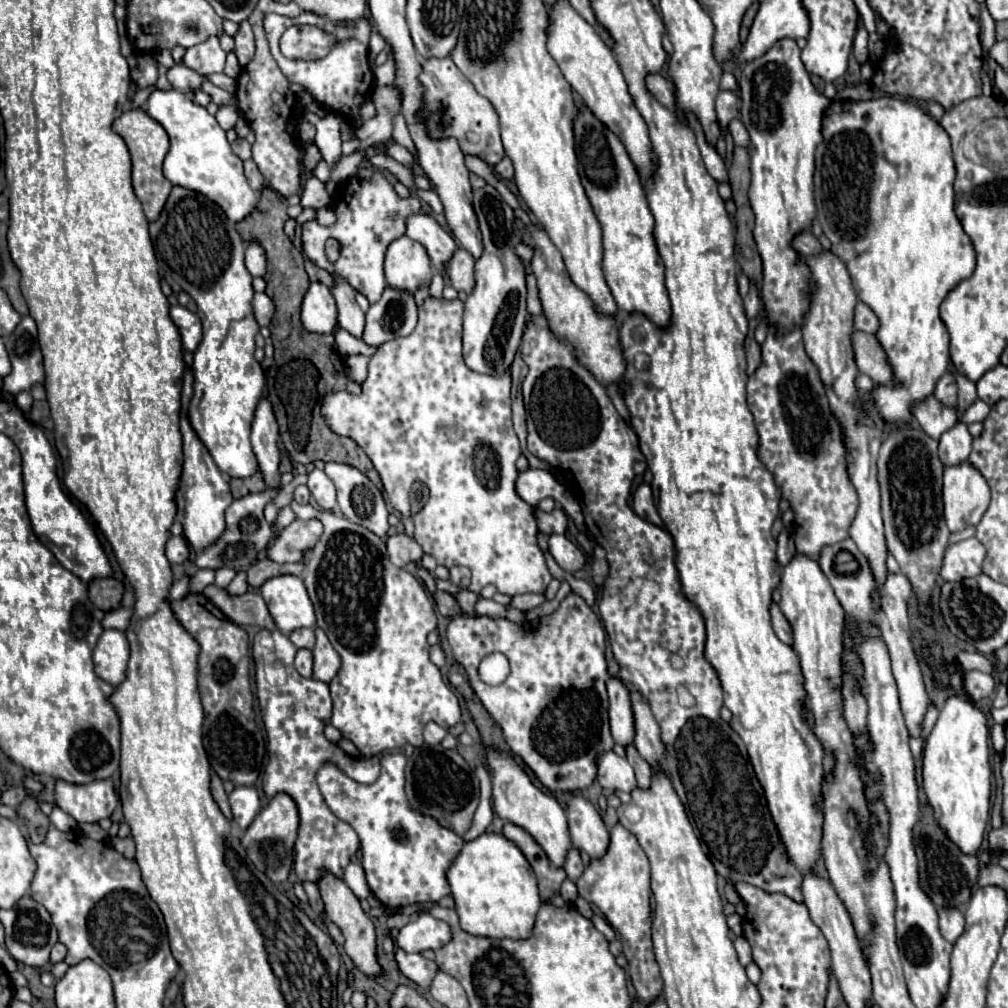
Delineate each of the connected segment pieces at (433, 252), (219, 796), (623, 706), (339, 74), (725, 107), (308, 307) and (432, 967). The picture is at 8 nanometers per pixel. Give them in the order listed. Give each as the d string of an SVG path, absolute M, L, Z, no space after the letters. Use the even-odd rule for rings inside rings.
M428 211L412 213L406 219L406 235L410 239L420 241L426 247L426 251L432 259L432 265L440 273L444 273L444 265L448 263L448 259L456 251L456 241L452 239L450 233L446 233L440 227L440 223Z
M212 775L212 785L210 785L210 789L212 789L212 797L214 797L216 805L220 807L222 815L232 821L232 811L230 811L228 795L226 795L226 791L224 791L224 787L222 787L222 779L220 779L218 775Z
M612 677L608 681L608 697L610 697L610 729L612 737L618 745L628 747L634 743L634 711L630 701L630 691Z
M270 13L264 19L264 29L266 29L266 37L270 41L272 57L276 59L278 67L288 75L288 79L292 83L304 85L308 89L308 93L322 107L352 119L352 123L358 127L362 123L358 119L358 111L360 111L362 103L366 103L368 97L372 97L372 91L374 91L374 75L372 75L372 67L368 63L368 37L370 37L370 31L372 31L370 23L366 19L362 19L356 27L346 27L346 25L330 25L328 21L322 21L322 17L318 17L314 13L302 13L302 15L294 17L294 19ZM302 23L318 25L322 31L330 31L336 37L336 45L330 49L330 53L324 59L318 59L318 61L294 61L294 59L282 57L282 53L278 49L278 41L280 41L282 33L292 25L302 25Z
M720 91L716 97L716 115L718 115L718 125L724 129L730 119L738 115L738 97L732 91Z
M310 283L302 301L302 323L312 333L332 333L336 325L336 301L332 291L322 283Z
M402 949L396 951L396 963L400 967L400 971L414 981L420 987L430 987L430 981L434 979L434 973L438 971L434 961L424 959L420 953L406 953Z

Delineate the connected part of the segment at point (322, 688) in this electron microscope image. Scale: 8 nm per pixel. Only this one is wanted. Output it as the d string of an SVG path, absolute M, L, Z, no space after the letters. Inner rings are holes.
M264 629L254 637L254 645L252 645L252 655L256 659L258 703L260 703L268 743L270 743L270 759L264 769L262 787L264 787L266 797L272 799L276 793L286 793L298 805L300 829L298 829L298 839L294 845L296 849L294 869L300 881L318 881L320 875L326 871L334 873L336 877L342 877L344 867L350 863L350 857L354 857L356 851L360 849L360 839L348 823L336 819L336 815L330 811L330 807L326 805L316 785L316 773L326 763L332 763L358 783L374 783L380 773L380 761L378 757L365 760L350 757L324 737L324 727L330 723L330 717L332 717L332 699L330 699L328 683L322 683L318 679L302 679L292 667L294 655L290 653L288 643L290 639L284 637L282 633ZM266 669L268 669L268 675L280 671L282 681L286 685L270 687L266 679Z

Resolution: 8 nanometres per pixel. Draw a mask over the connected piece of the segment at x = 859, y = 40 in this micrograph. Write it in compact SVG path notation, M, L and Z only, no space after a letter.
M858 27L858 33L854 37L854 45L852 45L852 53L858 65L866 65L868 63L868 31L864 27Z

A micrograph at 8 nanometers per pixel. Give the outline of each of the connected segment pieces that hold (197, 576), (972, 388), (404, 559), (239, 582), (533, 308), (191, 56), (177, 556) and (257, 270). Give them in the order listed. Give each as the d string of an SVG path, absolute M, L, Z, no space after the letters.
M200 569L192 575L192 581L190 581L190 591L192 593L200 593L206 585L214 583L214 575L216 571L214 569Z
M952 365L952 373L958 383L958 417L962 417L964 409L976 401L976 383L966 379L962 373L958 373L954 365Z
M392 535L386 539L386 545L388 545L388 557L396 567L418 563L424 557L422 547L406 535Z
M238 571L236 577L232 579L232 583L228 585L228 593L230 595L240 595L248 589L248 583L246 583L246 571Z
M528 271L526 283L528 283L528 315L532 315L532 317L542 315L542 305L540 305L540 299L538 299L536 277L534 277L534 273L532 273L532 271Z
M208 37L204 43L186 49L182 57L182 65L194 69L200 75L222 73L224 63L226 63L226 53L222 51L218 37Z
M170 537L166 543L166 557L170 563L184 563L190 557L190 547L184 537Z
M248 241L246 245L246 269L250 271L252 277L264 277L266 275L266 251L258 241Z

